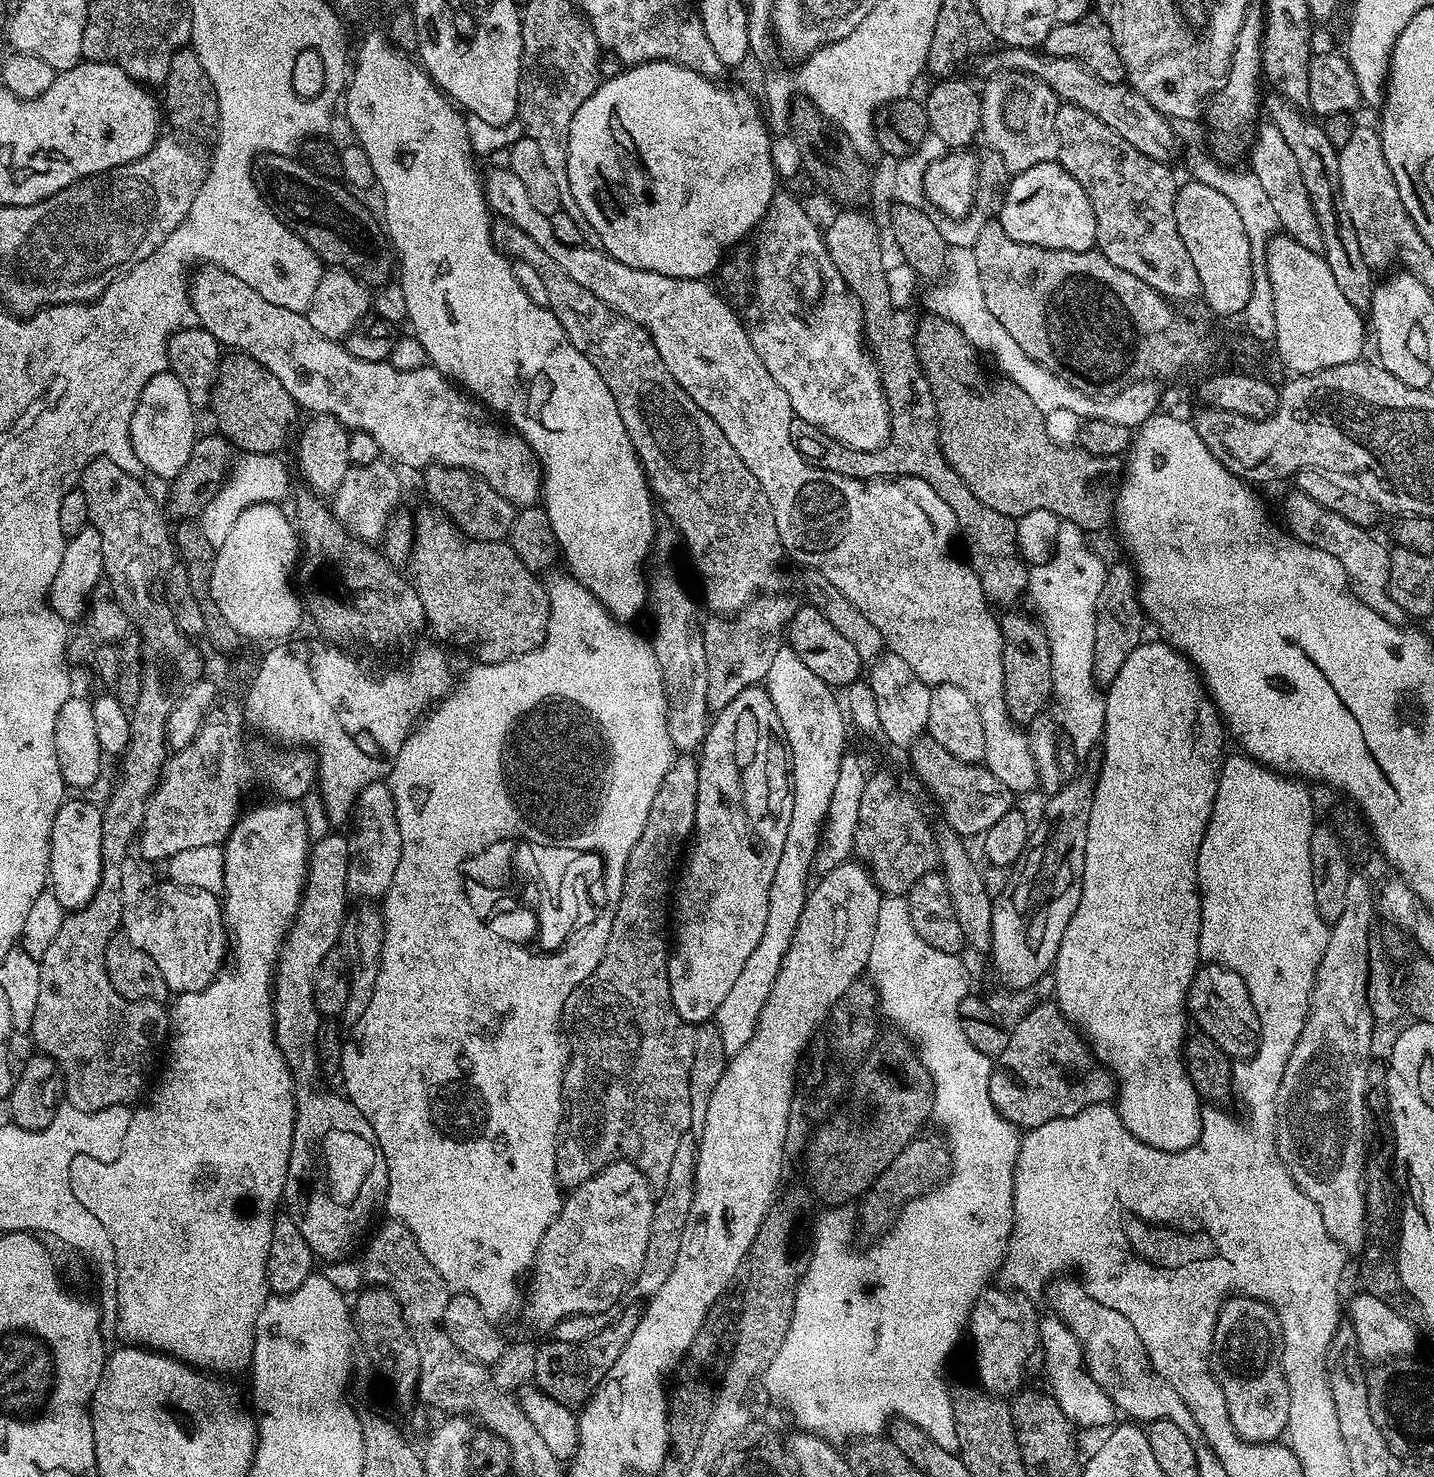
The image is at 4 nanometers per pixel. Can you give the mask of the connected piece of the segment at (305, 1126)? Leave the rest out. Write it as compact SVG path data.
M329 834L311 845L308 857L308 883L304 885L304 896L292 928L284 938L280 958L274 969L274 995L272 1017L276 1020L276 1041L286 1058L286 1066L292 1075L296 1094L296 1125L292 1131L290 1162L284 1179L283 1207L291 1216L294 1226L302 1230L302 1238L310 1242L313 1253L324 1260L344 1260L352 1252L352 1247L365 1239L364 1231L376 1212L376 1207L387 1197L388 1167L380 1149L381 1144L362 1113L352 1105L347 1095L339 1091L327 1092L320 1085L320 1051L318 1050L318 1030L322 1023L319 1010L314 1006L314 982L320 969L322 958L337 947L344 918L349 911L350 893L348 890L348 842L349 837Z

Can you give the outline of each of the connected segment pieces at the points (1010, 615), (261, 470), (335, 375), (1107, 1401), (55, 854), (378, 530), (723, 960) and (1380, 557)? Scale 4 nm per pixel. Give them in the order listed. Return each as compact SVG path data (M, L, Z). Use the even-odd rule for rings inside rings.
M1008 610L1005 616L1001 615L999 617L1000 622L1000 633L1002 634L1002 638L1004 639L1004 645L1002 646L1002 674L1004 675L1004 693L1006 694L1006 710L1010 710L1010 718L1017 726L1025 726L1024 724L1028 724L1032 719L1035 718L1036 715L1039 714L1040 711L1043 710L1044 707L1048 704L1048 699L1051 701L1053 699L1054 693L1052 691L1052 671L1050 670L1050 642L1046 638L1046 630L1041 626L1039 619L1035 615L1029 614L1027 616L1024 612L1010 612L1014 610Z
M245 453L233 461L223 486L198 517L198 525L212 549L220 548L222 543L226 542L226 537L230 534L231 527L237 522L238 515L242 514L242 510L258 503L283 501L290 478L288 468L280 458L273 453Z
M217 264L197 267L191 273L188 296L192 299L192 315L199 327L214 334L220 345L246 355L270 370L270 374L274 374L274 378L278 378L278 382L286 386L301 409L309 408L312 414L333 416L345 428L365 432L374 438L381 453L389 461L417 470L423 470L431 463L465 468L467 472L486 481L513 506L532 506L541 499L542 472L536 455L532 452L532 445L516 435L515 431L507 427L499 428L491 420L493 417L483 404L461 391L438 369L425 366L418 370L400 372L393 364L382 360L366 362L362 358L354 358L354 354L344 349L343 343L322 338L322 334L318 334L318 330L310 326L305 313L286 310L286 306L274 306L274 302L266 302L266 298L262 298L258 290L250 290L250 286L242 282L242 278L222 270Z
M1043 1317L1039 1321L1039 1347L1042 1352L1044 1370L1050 1384L1049 1391L1058 1402L1059 1408L1066 1414L1073 1425L1082 1428L1109 1427L1118 1414L1115 1404L1088 1372L1081 1354L1080 1344L1074 1338L1072 1331L1060 1321L1059 1317Z
M65 799L55 814L51 828L51 852L48 859L48 879L52 896L58 899L66 912L76 911L86 906L101 881L101 838L103 811L86 800Z
M380 458L369 465L349 467L338 490L331 497L331 511L354 541L379 541L393 513L401 507L400 476L395 470L391 463Z
M753 686L742 690L742 694L738 694L738 698L734 698L734 702L730 702L715 713L714 719L708 725L704 741L698 749L696 769L698 770L696 826L694 839L691 841L690 851L683 861L682 871L678 876L678 887L674 892L674 954L668 957L668 981L670 982L672 1005L677 1014L693 1026L707 1024L715 1017L726 994L738 979L738 974L746 967L746 958L750 958L750 954L754 954L754 946L758 946L758 942L762 939L762 930L766 930L766 910L770 902L770 882L774 882L774 870L778 870L778 858L782 858L782 846L786 846L786 830L790 826L792 817L790 753L785 737L782 735L780 719L774 710L774 702L763 687Z
M1293 490L1284 500L1284 518L1288 522L1287 531L1298 540L1313 544L1316 549L1326 550L1330 560L1336 561L1339 568L1346 570L1353 593L1389 623L1401 625L1405 621L1404 611L1388 594L1387 579L1390 573L1389 549L1380 540L1375 540L1367 528L1354 525L1346 518L1324 509L1312 501L1306 493Z

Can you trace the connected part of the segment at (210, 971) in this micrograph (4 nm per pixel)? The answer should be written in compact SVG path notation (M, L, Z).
M169 880L162 882L156 886L149 885L138 902L127 907L122 921L122 932L130 938L134 946L146 951L154 959L171 993L196 993L210 984L228 956L230 937L224 922L223 905L213 892L183 888Z

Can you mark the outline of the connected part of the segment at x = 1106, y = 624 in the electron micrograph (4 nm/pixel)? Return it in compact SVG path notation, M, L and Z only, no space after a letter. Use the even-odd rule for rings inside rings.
M1127 561L1110 564L1105 571L1096 607L1094 678L1097 685L1106 688L1112 684L1126 658L1143 641L1144 624L1146 625L1146 614L1140 605L1135 569Z

